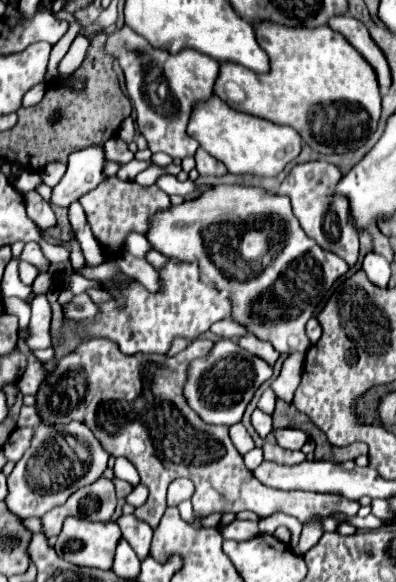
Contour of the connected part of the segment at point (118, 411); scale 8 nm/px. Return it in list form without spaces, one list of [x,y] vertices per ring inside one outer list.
[[[92,338],[82,342],[82,346],[58,360],[58,366],[54,372],[50,372],[46,384],[42,384],[38,392],[38,412],[44,422],[48,424],[68,424],[68,420],[84,420],[88,428],[96,434],[96,438],[112,452],[112,456],[126,456],[138,470],[140,482],[150,490],[148,500],[134,510],[134,516],[154,530],[160,524],[160,518],[166,510],[166,488],[168,482],[172,482],[178,476],[190,478],[196,486],[196,492],[192,496],[192,506],[194,510],[204,516],[210,512],[242,512],[242,510],[252,510],[260,518],[266,518],[278,510],[296,516],[302,524],[310,522],[314,518],[330,518],[332,514],[346,514],[354,518],[360,510],[358,502],[352,500],[340,500],[340,496],[328,496],[328,494],[318,494],[318,492],[282,492],[268,488],[260,484],[254,474],[246,468],[240,452],[234,448],[228,426],[212,426],[206,424],[190,406],[184,396],[184,384],[188,380],[188,366],[192,360],[206,356],[212,350],[214,342],[212,340],[194,340],[190,342],[182,352],[176,356],[168,354],[124,354],[116,346],[116,342],[106,340],[106,338]]]

